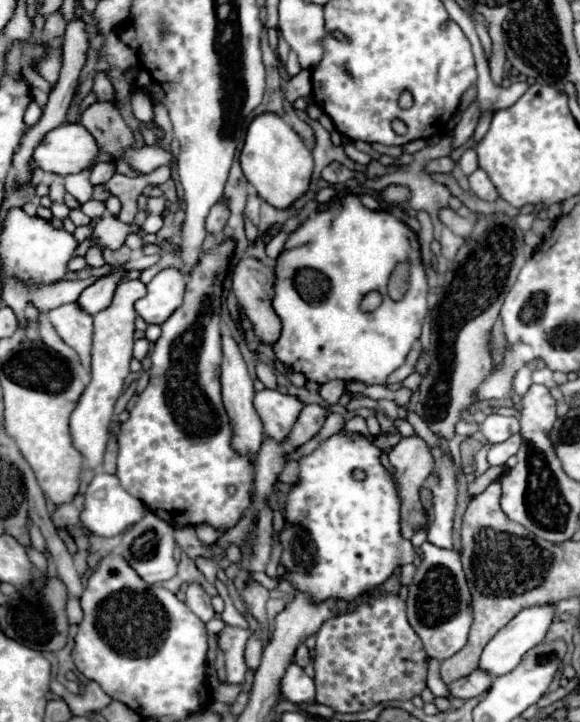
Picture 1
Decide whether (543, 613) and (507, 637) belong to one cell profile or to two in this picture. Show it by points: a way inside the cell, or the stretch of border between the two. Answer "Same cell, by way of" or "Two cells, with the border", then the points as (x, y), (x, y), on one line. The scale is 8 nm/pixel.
Same cell, by way of (526, 628)

